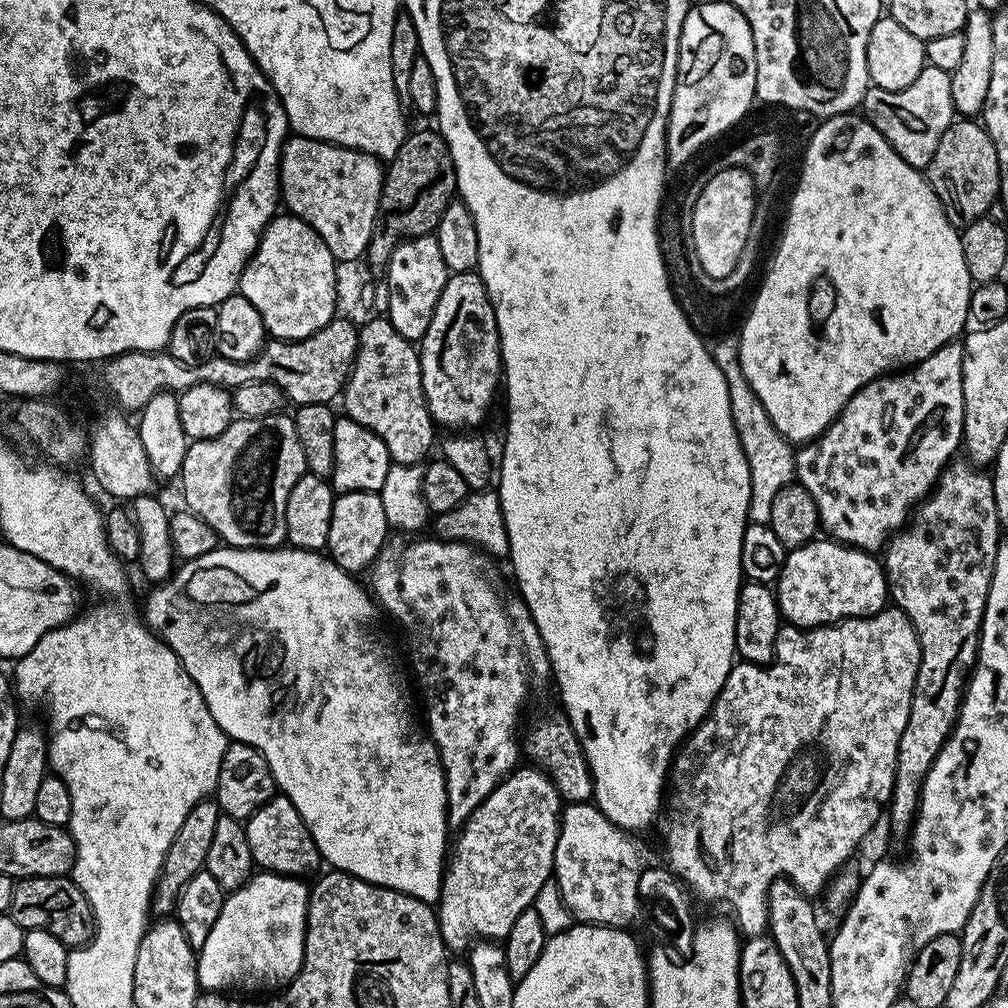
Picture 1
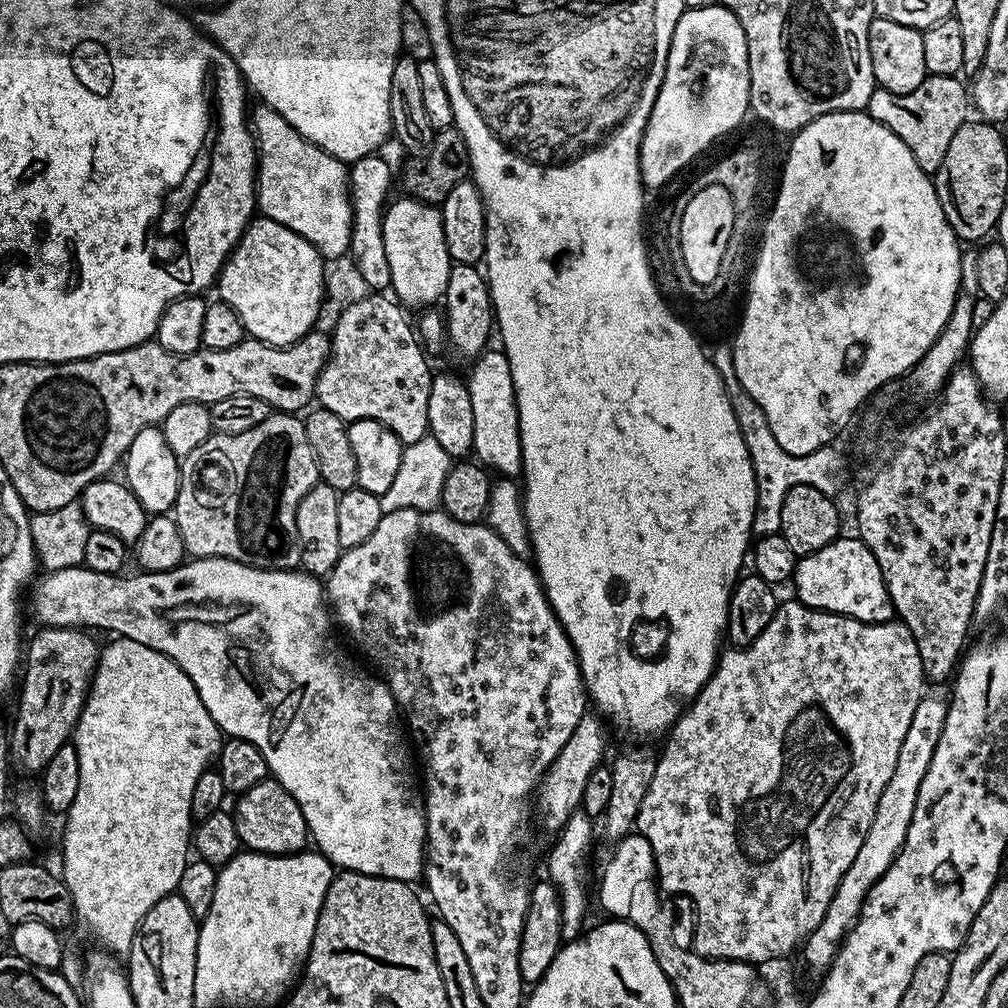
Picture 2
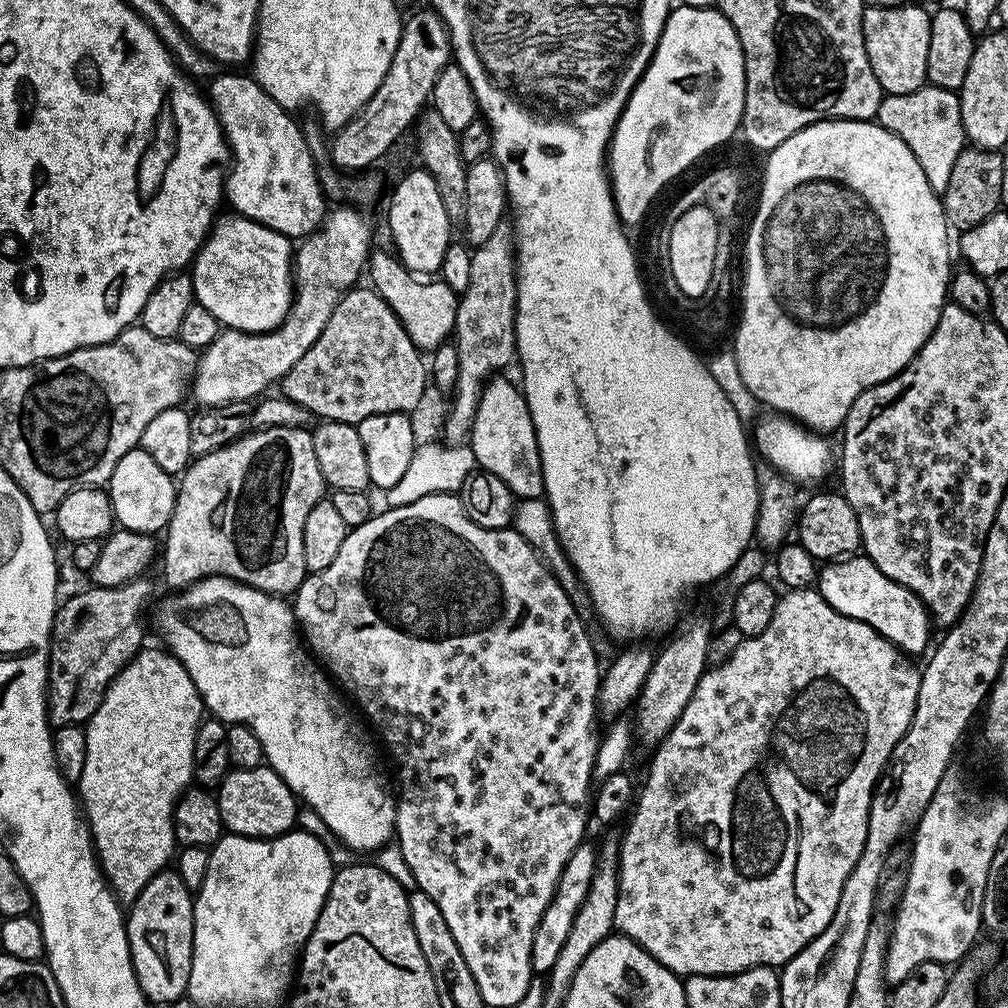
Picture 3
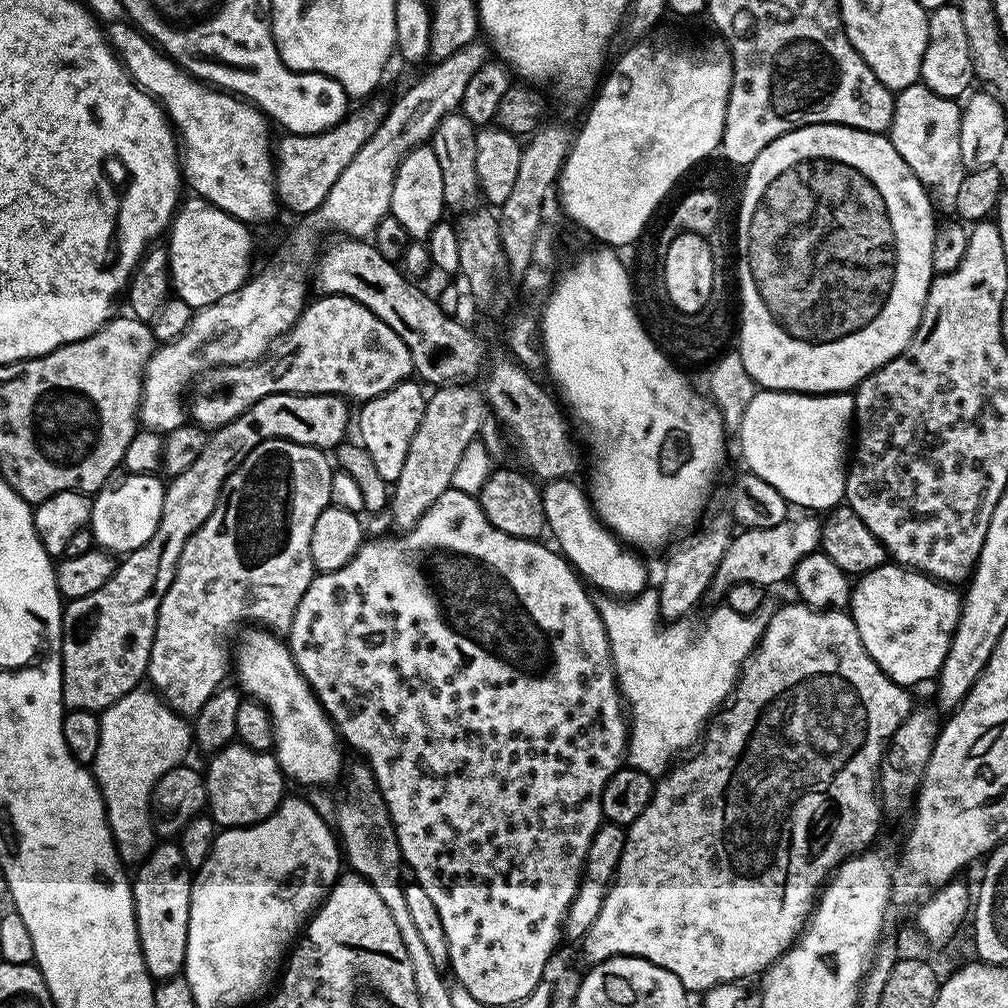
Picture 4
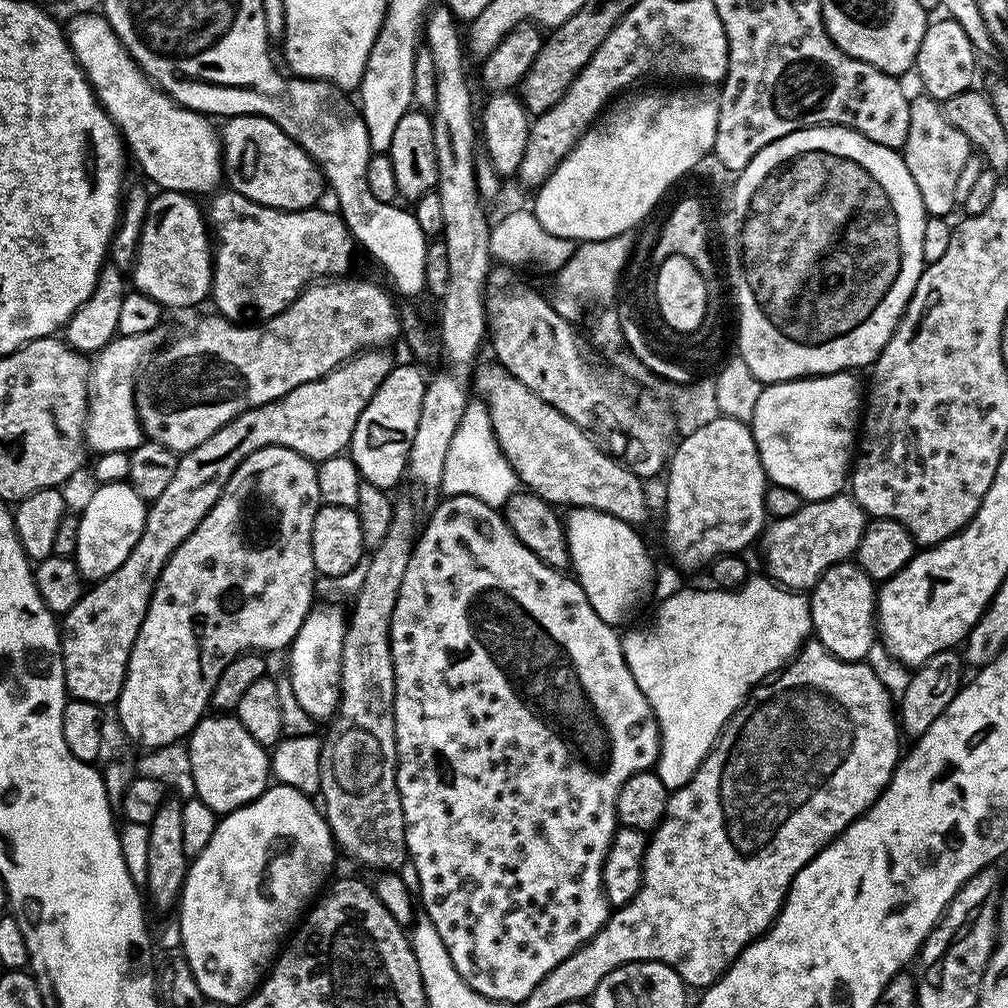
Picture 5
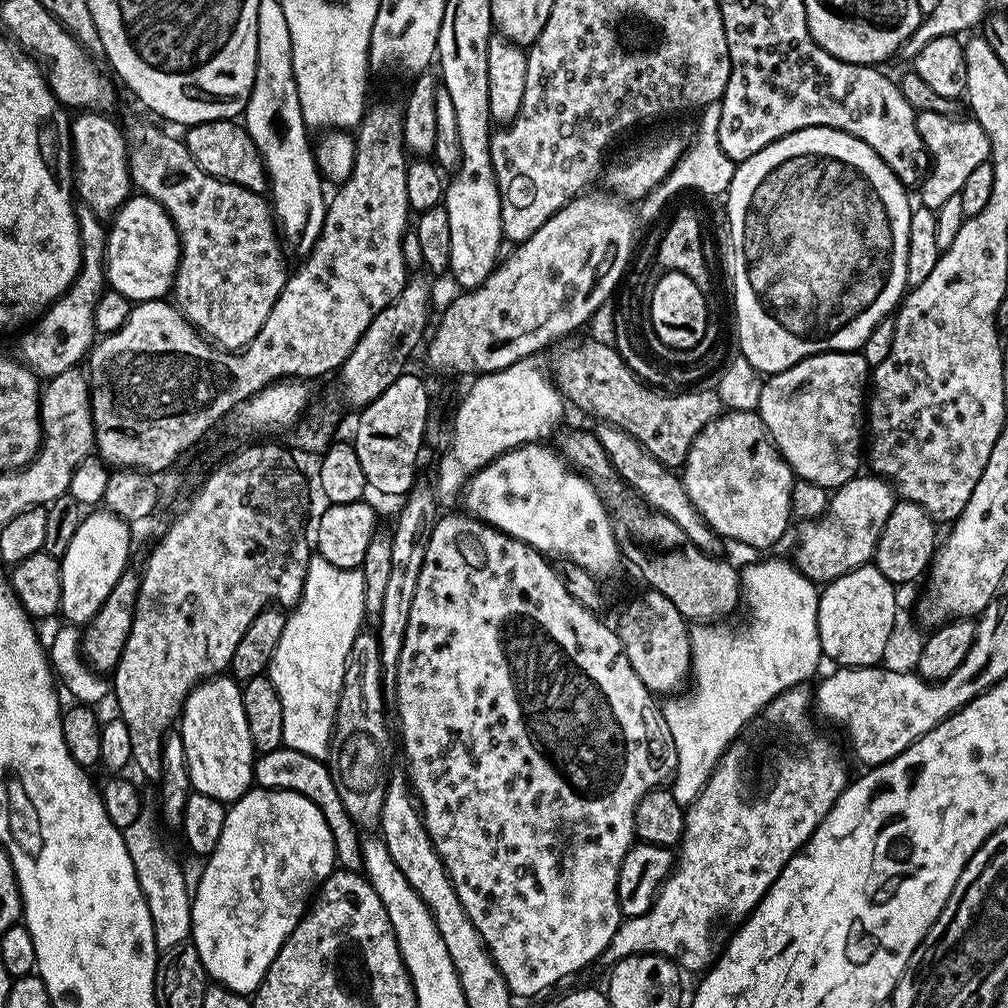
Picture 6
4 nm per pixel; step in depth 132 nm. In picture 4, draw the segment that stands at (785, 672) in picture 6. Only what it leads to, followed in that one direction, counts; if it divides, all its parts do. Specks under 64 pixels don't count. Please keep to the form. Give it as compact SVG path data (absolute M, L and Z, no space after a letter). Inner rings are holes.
M652 586L631 598L600 594L595 597L595 602L604 623L606 638L610 642L616 684L628 709L630 723L627 763L637 772L659 778L671 767L672 758L676 754L686 749L689 751L701 739L708 721L731 697L743 664L760 642L765 621L759 615L743 616L738 614L738 610L720 606L705 618L704 628L688 628L687 619L675 621L671 626L662 626L660 594Z

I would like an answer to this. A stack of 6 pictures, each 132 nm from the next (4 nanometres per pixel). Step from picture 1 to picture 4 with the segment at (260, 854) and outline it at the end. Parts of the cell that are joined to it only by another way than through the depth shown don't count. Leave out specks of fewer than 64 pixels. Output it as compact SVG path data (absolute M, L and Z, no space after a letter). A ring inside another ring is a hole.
M233 742L220 752L211 753L204 781L208 787L211 820L221 829L245 828L266 819L285 799L286 777L272 752L250 750L250 746Z

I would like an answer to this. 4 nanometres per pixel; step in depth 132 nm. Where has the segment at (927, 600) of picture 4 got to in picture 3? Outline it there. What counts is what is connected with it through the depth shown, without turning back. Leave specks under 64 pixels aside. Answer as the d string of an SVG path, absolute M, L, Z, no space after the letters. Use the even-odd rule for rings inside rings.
M853 554L825 563L818 572L818 591L830 606L834 606L834 610L838 610L838 614L870 626L901 652L913 654L929 647L928 635L934 632L934 625L928 607L906 590L906 586L886 578L886 574L882 574L882 570L878 570L867 556Z

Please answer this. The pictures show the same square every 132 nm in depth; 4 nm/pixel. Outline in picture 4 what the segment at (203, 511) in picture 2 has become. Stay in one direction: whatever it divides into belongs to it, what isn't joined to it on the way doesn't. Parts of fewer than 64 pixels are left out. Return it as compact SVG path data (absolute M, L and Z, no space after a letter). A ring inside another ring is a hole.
M267 440L254 446L254 450L250 450L250 454L246 454L242 463L224 480L220 500L214 506L214 514L210 514L210 518L206 518L206 522L202 522L200 529L192 535L190 542L186 542L186 550L182 550L182 558L178 558L174 582L170 582L170 590L166 590L162 606L158 606L158 622L154 630L154 646L150 650L146 680L156 695L181 716L195 717L196 712L202 710L206 698L210 698L210 694L214 694L217 688L225 683L224 675L227 672L229 675L230 672L230 648L228 652L227 646L224 645L224 631L227 628L248 624L244 626L263 626L273 634L286 634L290 630L294 622L294 610L298 610L298 602L302 602L302 594L306 594L314 575L310 558L310 534L314 534L314 522L318 522L318 514L322 514L322 510L326 510L332 504L330 482L333 471L333 461L325 449L289 440Z

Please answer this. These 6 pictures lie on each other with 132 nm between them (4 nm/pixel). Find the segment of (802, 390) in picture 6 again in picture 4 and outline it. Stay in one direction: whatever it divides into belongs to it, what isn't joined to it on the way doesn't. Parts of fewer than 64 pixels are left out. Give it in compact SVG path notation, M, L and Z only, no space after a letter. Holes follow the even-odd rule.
M757 390L754 398L750 398L750 406L746 406L746 414L742 414L742 422L738 429L740 435L740 452L744 455L744 460L748 463L747 471L751 475L762 478L782 498L787 500L789 505L800 507L800 510L811 510L816 514L824 514L837 507L844 500L844 487L848 481L847 467L850 463L850 433L854 428L854 417L856 415L856 398L852 392L827 392L825 396L812 396L809 392L770 392L767 390Z

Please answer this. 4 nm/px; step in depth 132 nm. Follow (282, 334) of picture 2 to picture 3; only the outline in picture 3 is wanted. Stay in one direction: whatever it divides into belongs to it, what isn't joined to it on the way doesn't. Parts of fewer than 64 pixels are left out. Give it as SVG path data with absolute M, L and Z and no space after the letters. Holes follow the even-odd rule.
M239 214L217 215L204 244L190 265L195 303L206 306L214 318L234 332L269 332L278 327L292 308L294 299L294 244L289 237Z

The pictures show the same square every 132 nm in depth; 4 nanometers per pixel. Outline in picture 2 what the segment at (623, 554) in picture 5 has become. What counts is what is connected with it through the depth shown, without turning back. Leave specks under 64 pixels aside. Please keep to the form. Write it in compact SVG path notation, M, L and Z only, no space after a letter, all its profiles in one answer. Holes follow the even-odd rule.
M488 348L475 357L466 383L474 415L473 453L485 467L498 470L508 478L517 477L522 471L520 427L514 384L509 360L501 349Z

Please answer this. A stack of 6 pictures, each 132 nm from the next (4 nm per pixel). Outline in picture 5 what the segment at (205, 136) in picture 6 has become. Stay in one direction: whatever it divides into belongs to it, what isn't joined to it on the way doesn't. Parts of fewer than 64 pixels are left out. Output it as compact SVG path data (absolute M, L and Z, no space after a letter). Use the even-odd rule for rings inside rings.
M230 116L223 124L220 142L224 175L227 183L232 183L231 191L250 198L250 202L287 212L315 208L321 203L320 195L326 192L324 173L311 154L273 120L265 116Z

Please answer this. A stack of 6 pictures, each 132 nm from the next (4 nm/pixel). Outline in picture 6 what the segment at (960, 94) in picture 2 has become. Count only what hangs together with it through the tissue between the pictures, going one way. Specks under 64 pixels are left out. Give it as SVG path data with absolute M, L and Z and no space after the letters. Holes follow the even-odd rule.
M917 112L916 129L924 143L924 150L930 157L930 171L919 185L919 203L923 207L937 210L954 195L960 194L966 178L977 166L989 163L990 138L982 126L971 118L956 120L955 115L947 116L937 112Z

